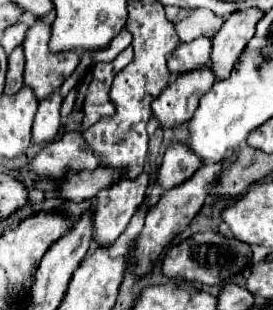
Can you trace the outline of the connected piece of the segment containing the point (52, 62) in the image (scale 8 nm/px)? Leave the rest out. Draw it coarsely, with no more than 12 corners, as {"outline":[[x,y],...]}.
{"outline":[[41,19],[23,41],[25,85],[41,101],[79,65],[77,53],[49,51]]}

